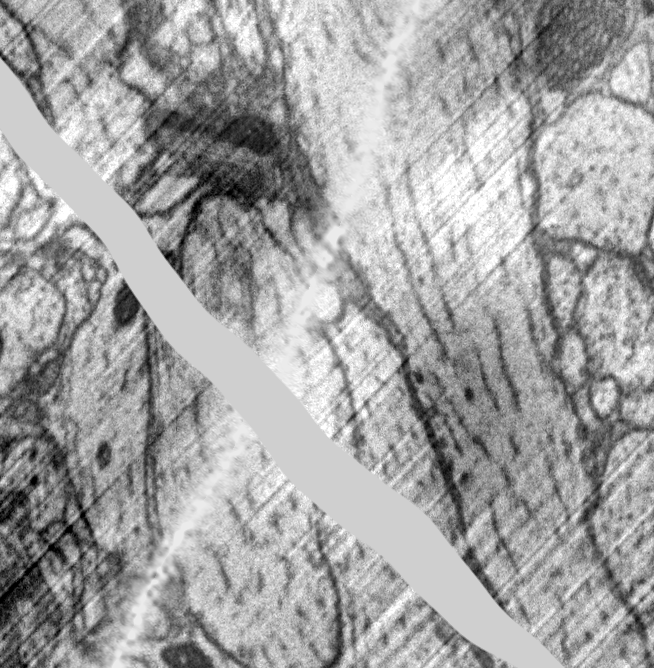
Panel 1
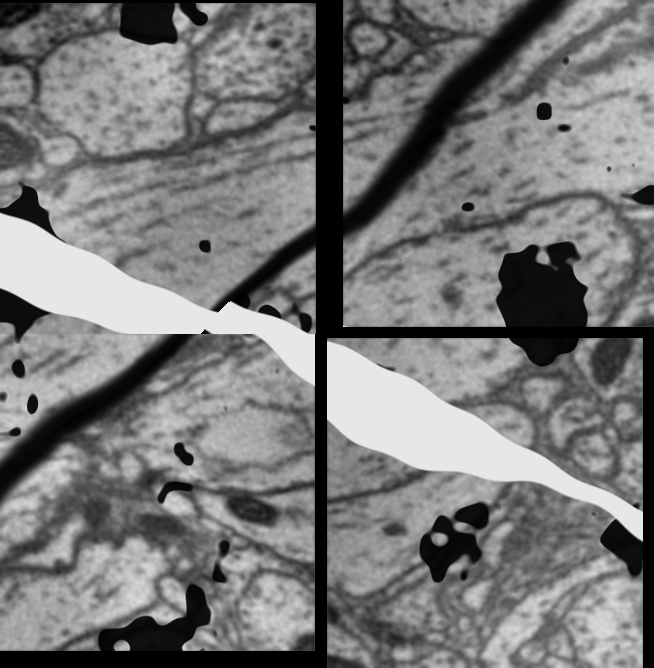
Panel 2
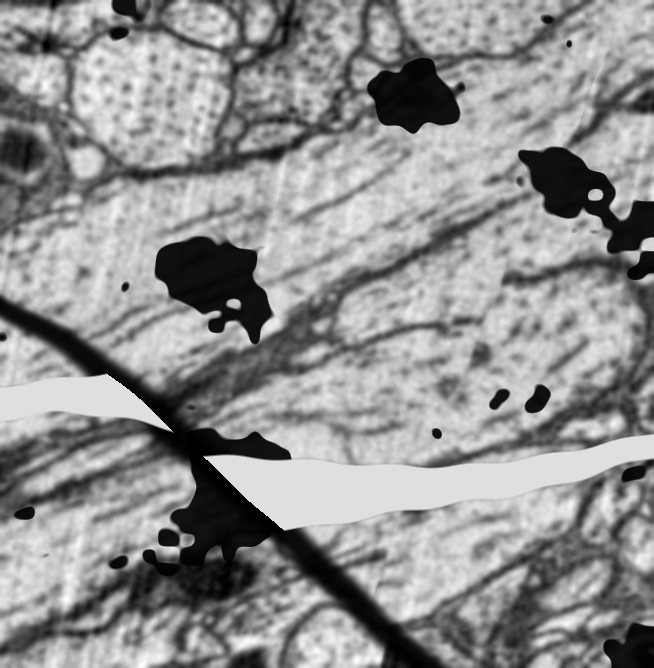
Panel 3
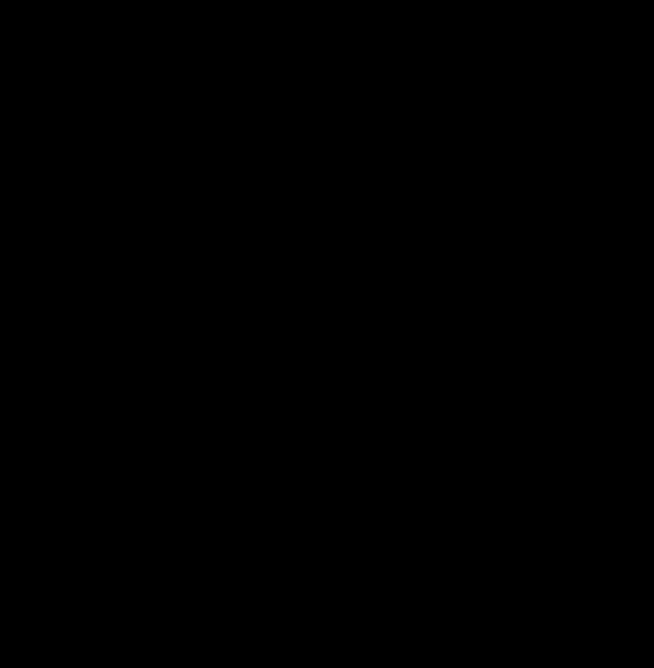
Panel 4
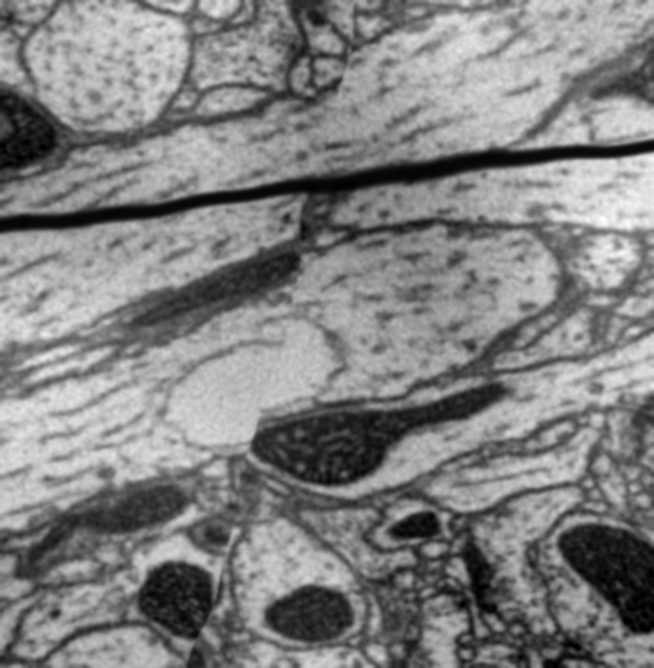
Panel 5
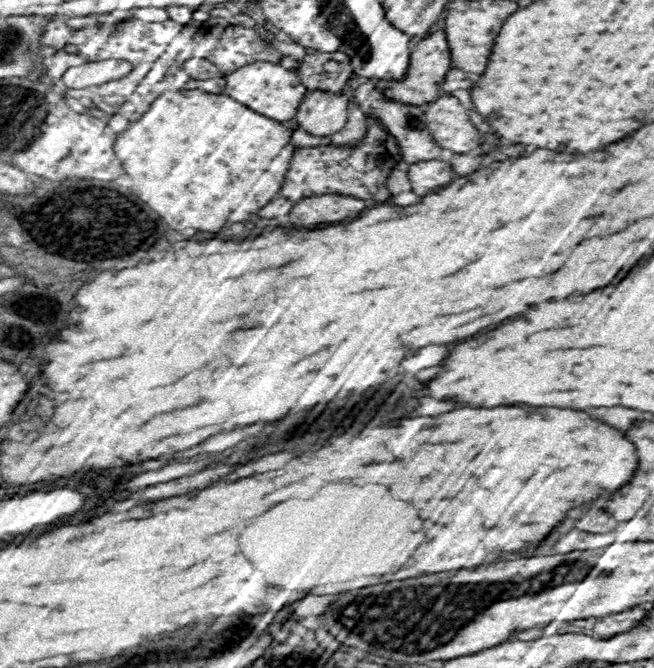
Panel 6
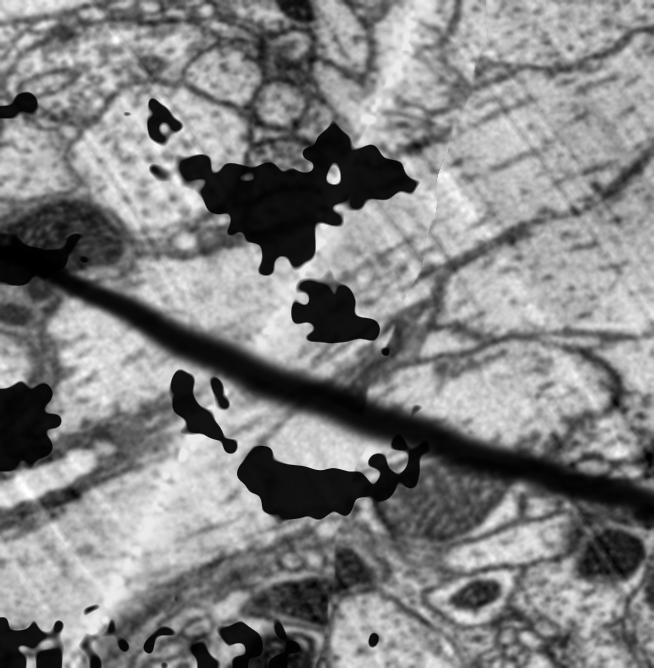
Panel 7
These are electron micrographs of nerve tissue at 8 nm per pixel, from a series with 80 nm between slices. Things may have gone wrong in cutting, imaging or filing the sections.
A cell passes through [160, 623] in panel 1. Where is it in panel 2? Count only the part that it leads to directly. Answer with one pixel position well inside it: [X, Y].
[579, 411]

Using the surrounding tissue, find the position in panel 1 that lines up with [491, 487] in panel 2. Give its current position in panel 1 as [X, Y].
[110, 554]

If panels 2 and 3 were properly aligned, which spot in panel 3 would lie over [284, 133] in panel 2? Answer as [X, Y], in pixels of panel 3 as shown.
[310, 154]

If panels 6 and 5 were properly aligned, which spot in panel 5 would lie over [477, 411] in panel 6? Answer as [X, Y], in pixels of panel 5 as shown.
[396, 233]

